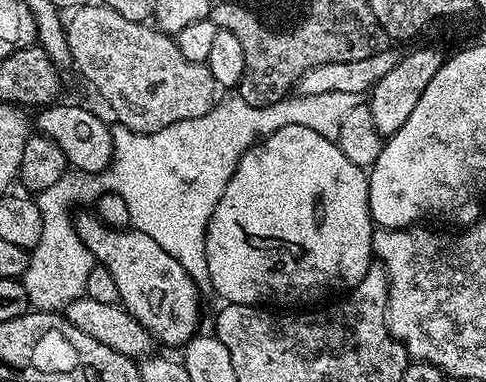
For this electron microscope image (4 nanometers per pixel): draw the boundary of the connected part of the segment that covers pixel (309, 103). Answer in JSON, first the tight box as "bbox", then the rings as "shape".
{"bbox":[21,93,353,310],"shape":[[[325,93],[325,94],[309,94],[303,96],[300,94],[290,95],[286,100],[279,100],[276,104],[269,106],[249,106],[249,102],[245,102],[237,94],[231,96],[228,100],[220,99],[215,107],[209,109],[205,114],[201,114],[201,118],[193,118],[185,122],[173,122],[173,126],[165,126],[156,132],[131,132],[124,124],[116,123],[111,129],[111,137],[113,138],[113,158],[111,164],[104,172],[80,172],[78,170],[68,170],[62,178],[57,182],[53,182],[53,186],[49,186],[49,190],[38,193],[37,203],[41,210],[41,242],[37,242],[35,248],[30,249],[31,257],[24,270],[21,281],[24,286],[24,292],[27,295],[27,303],[35,310],[63,310],[71,300],[78,300],[85,293],[85,282],[89,278],[89,270],[96,267],[97,261],[93,253],[85,246],[85,242],[81,242],[81,238],[75,229],[73,212],[70,208],[78,209],[80,206],[94,205],[99,197],[105,195],[106,192],[113,194],[121,194],[121,198],[125,198],[125,206],[129,206],[129,214],[133,218],[134,231],[149,234],[149,238],[153,238],[153,242],[157,242],[157,246],[161,246],[161,250],[165,250],[165,254],[177,258],[177,262],[181,262],[181,266],[185,270],[185,274],[189,274],[189,278],[193,278],[196,284],[203,286],[210,281],[209,266],[207,265],[207,255],[205,254],[205,242],[207,241],[207,223],[211,221],[213,210],[217,206],[217,202],[221,202],[221,194],[225,194],[225,186],[229,186],[229,178],[233,178],[235,167],[239,164],[239,160],[244,154],[251,149],[251,145],[256,143],[260,138],[271,136],[277,130],[281,130],[285,126],[309,126],[309,130],[317,130],[317,134],[321,134],[325,138],[338,141],[339,131],[341,130],[341,122],[345,122],[345,114],[349,105],[352,103],[353,97],[345,93]]]}

